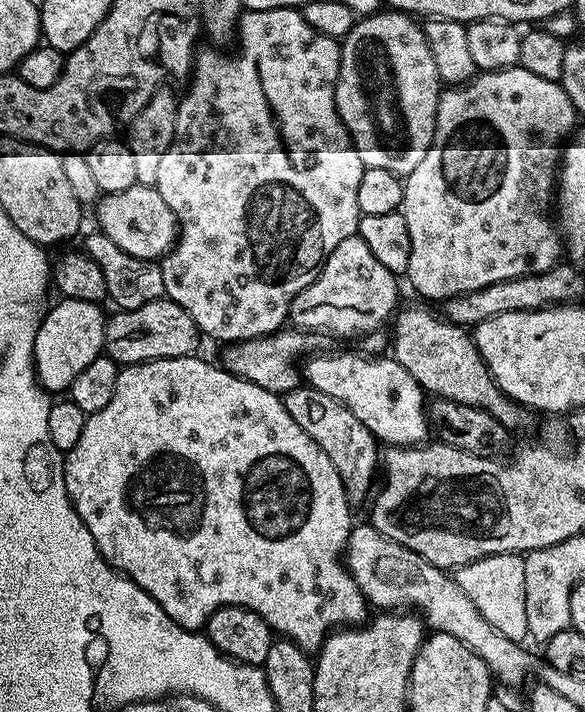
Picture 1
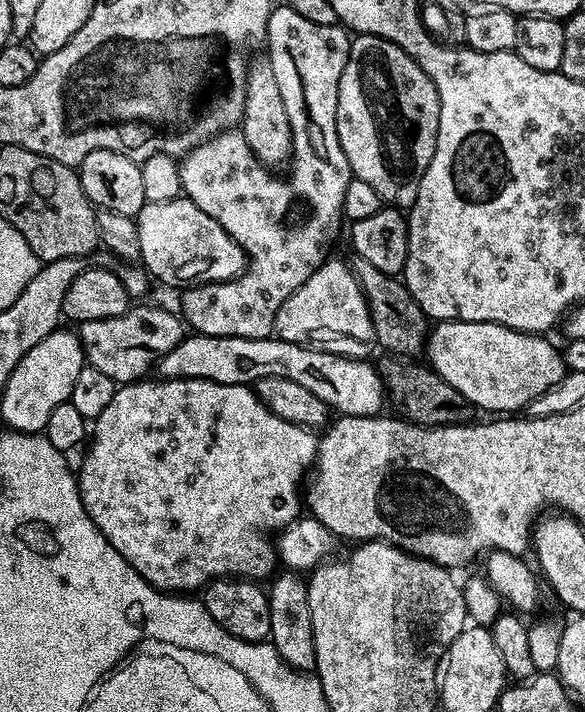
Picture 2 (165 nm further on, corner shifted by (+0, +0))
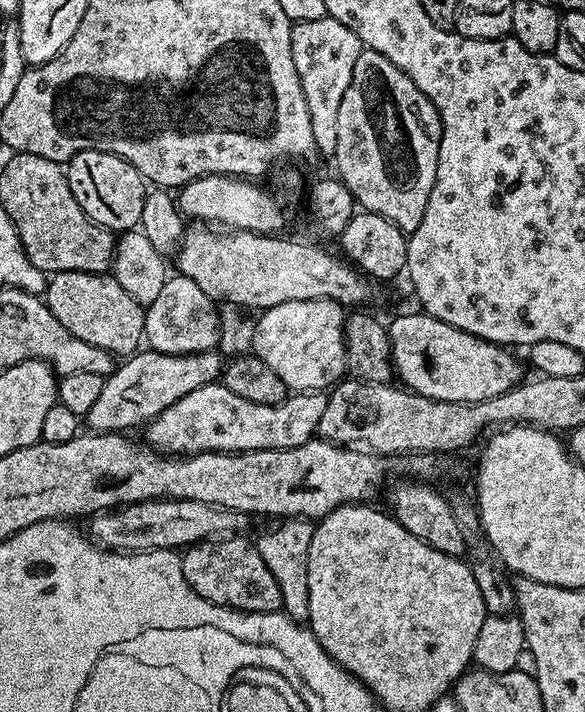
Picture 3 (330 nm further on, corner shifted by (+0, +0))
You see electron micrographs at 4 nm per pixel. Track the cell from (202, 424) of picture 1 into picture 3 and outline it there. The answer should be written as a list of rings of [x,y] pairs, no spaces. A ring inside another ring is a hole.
[[[222,382],[207,384],[198,390],[178,398],[174,406],[166,406],[146,425],[147,443],[156,451],[174,456],[192,456],[195,452],[249,452],[250,450],[270,450],[271,448],[293,448],[302,446],[317,435],[316,427],[322,422],[322,410],[326,410],[327,395],[324,392],[289,395],[280,404],[259,404],[246,402],[238,394],[230,394]]]

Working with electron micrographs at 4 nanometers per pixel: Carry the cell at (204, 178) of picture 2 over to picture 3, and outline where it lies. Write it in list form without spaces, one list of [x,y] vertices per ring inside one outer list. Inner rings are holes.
[[[326,15],[314,22],[293,23],[292,53],[294,66],[298,70],[298,78],[302,82],[302,94],[306,94],[306,106],[310,110],[310,126],[314,130],[316,151],[321,157],[335,157],[338,146],[338,106],[342,106],[342,98],[346,94],[346,86],[350,86],[350,78],[354,78],[354,65],[358,63],[358,54],[362,45],[358,34],[334,17]]]

